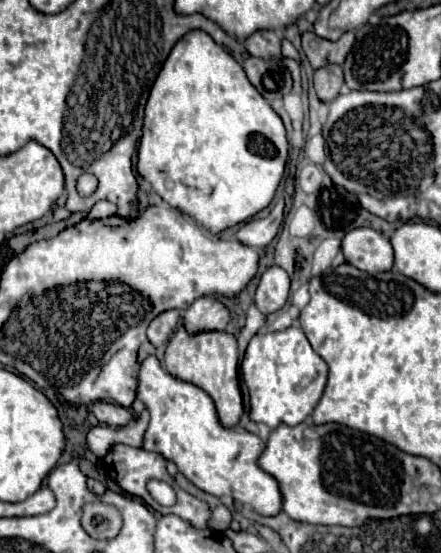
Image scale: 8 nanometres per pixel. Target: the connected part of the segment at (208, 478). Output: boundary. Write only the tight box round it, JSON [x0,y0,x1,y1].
[137,356,281,516]

